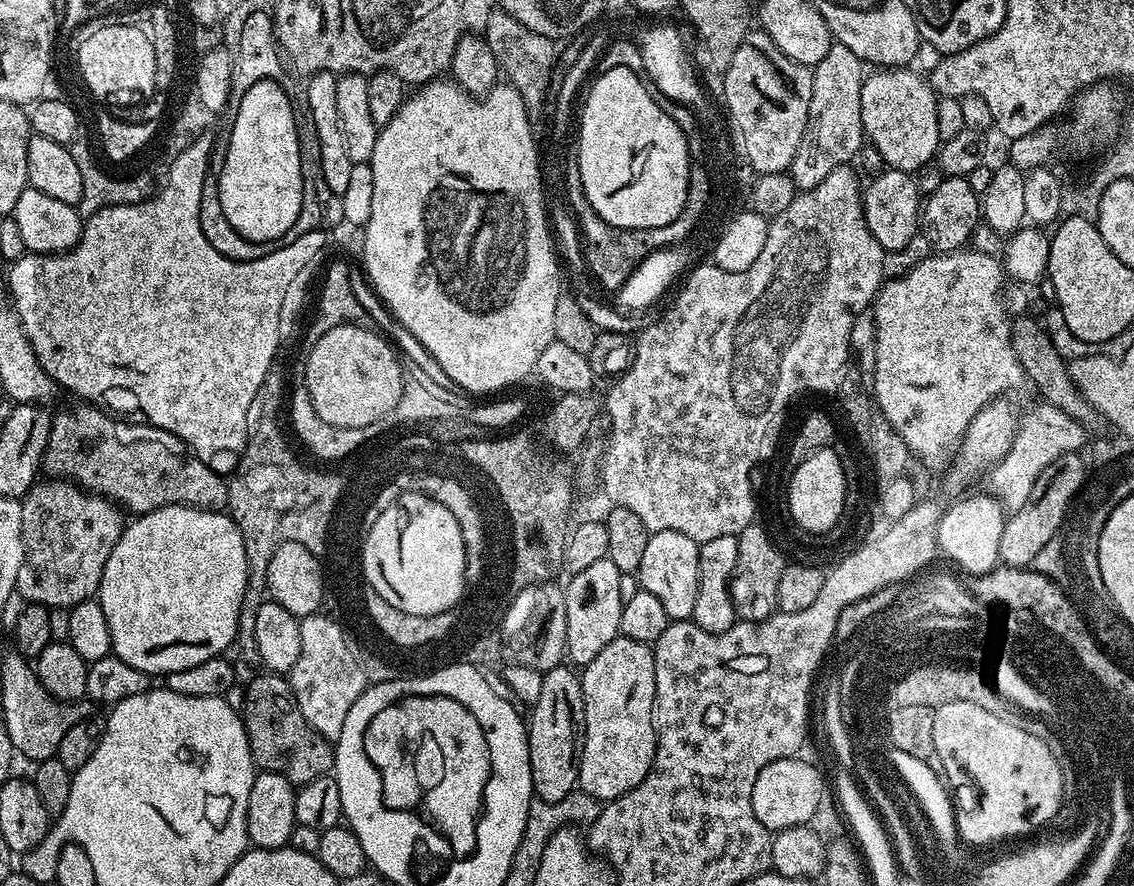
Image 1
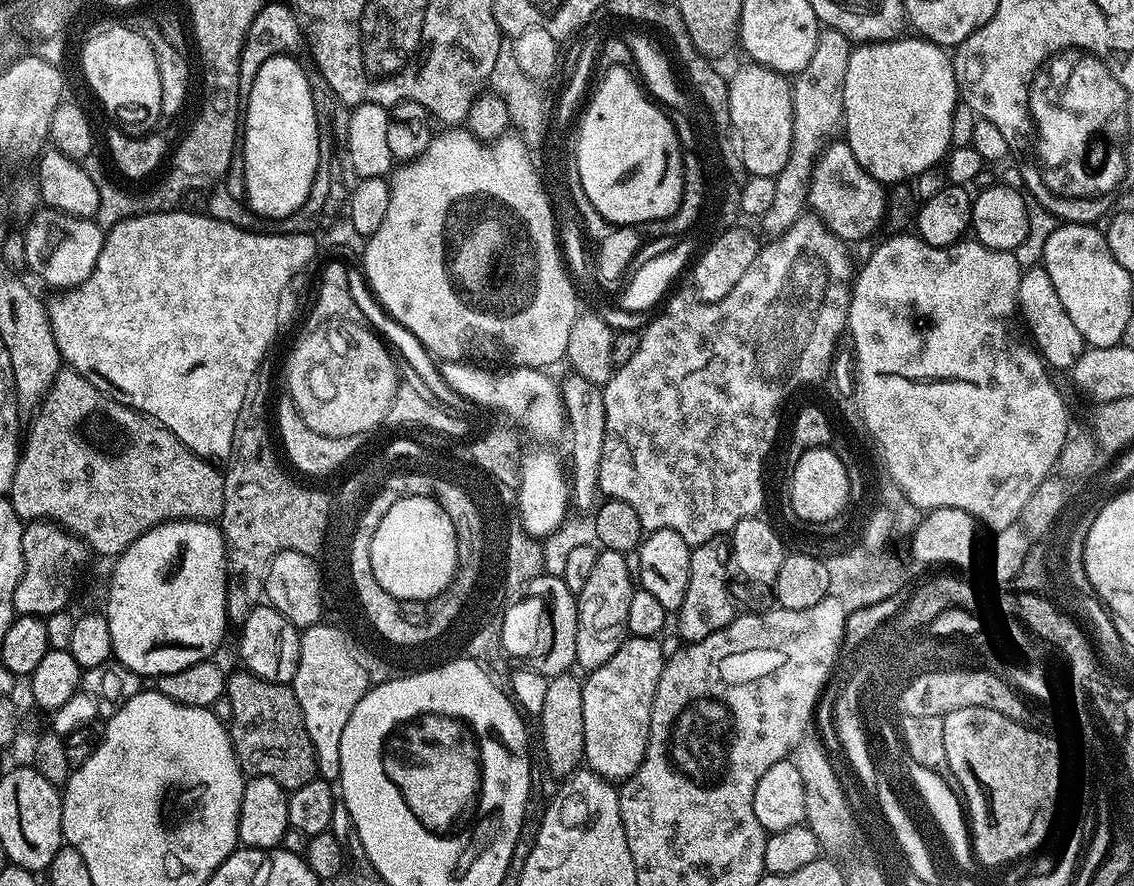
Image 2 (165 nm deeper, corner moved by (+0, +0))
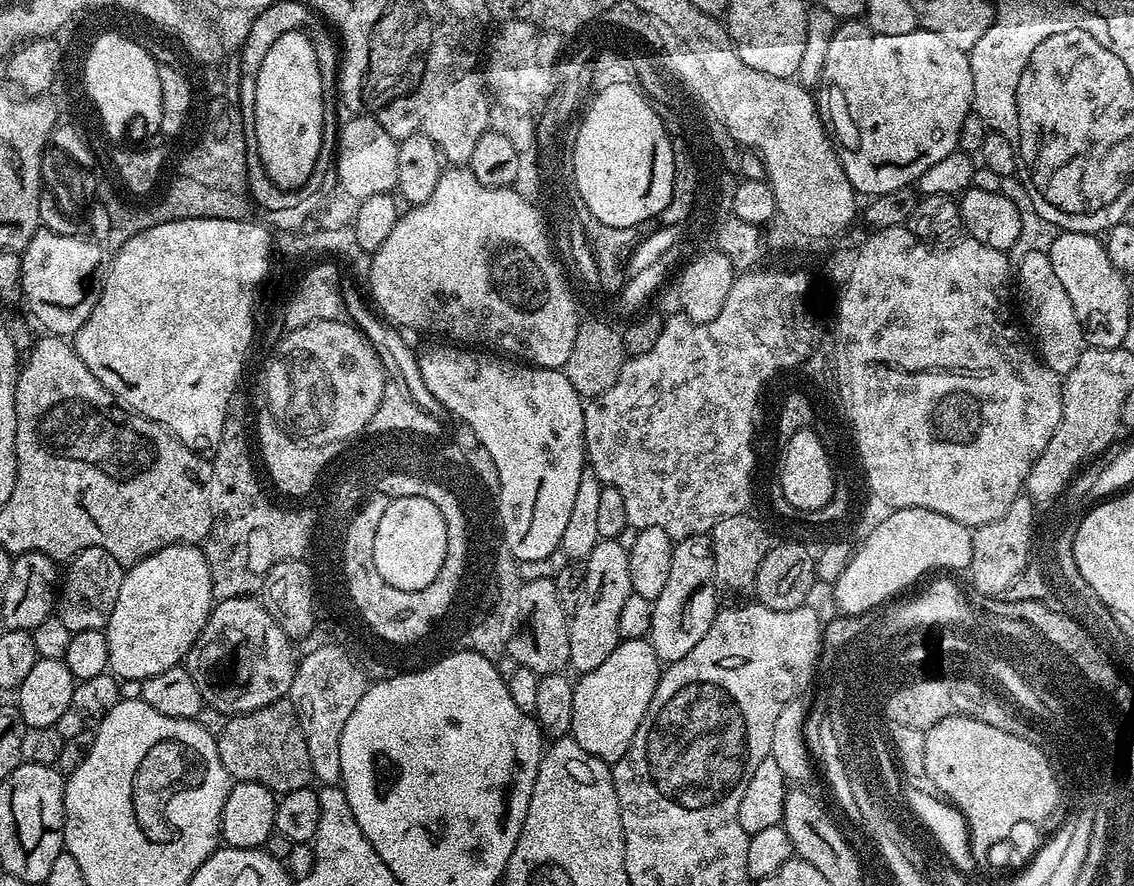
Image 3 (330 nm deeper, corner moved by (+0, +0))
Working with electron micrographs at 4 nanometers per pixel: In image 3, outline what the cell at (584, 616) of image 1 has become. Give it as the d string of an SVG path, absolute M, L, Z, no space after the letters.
M599 540L590 550L588 559L583 561L586 570L586 590L582 590L582 602L570 614L568 629L570 630L571 671L583 674L590 670L598 670L610 654L620 644L618 618L626 598L630 598L632 583L630 582L630 562L628 551L616 540Z

